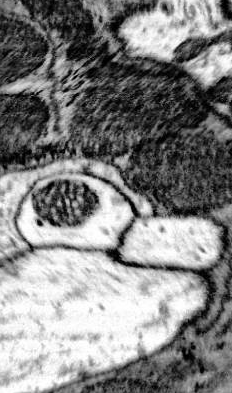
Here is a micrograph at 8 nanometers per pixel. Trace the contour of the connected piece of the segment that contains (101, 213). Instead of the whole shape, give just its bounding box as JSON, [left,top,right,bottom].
[17,176,137,250]

